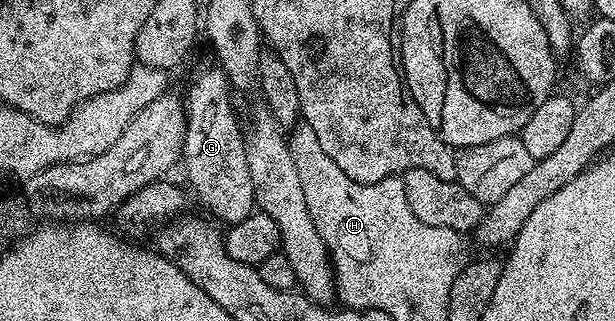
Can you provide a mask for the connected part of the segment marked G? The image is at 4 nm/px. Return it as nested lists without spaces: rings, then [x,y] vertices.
[[[215,64],[205,67],[185,93],[187,127],[181,166],[187,169],[186,185],[195,189],[200,204],[212,214],[210,217],[220,218],[223,224],[245,220],[256,209],[245,133],[239,127],[231,94],[233,87],[227,75]]]

